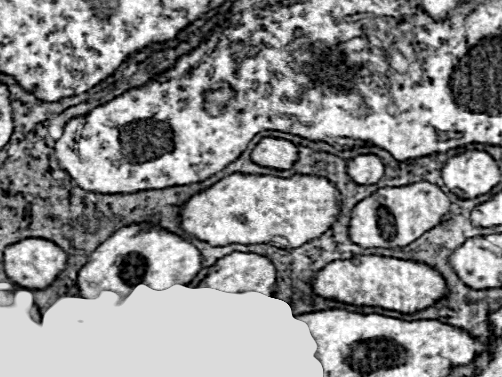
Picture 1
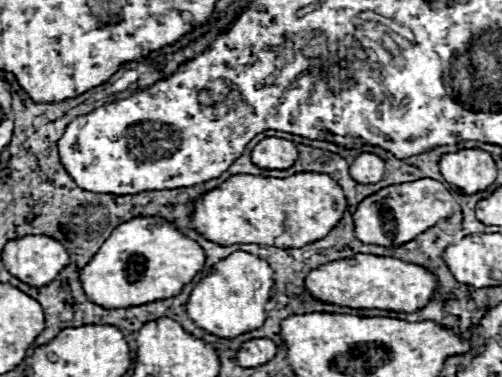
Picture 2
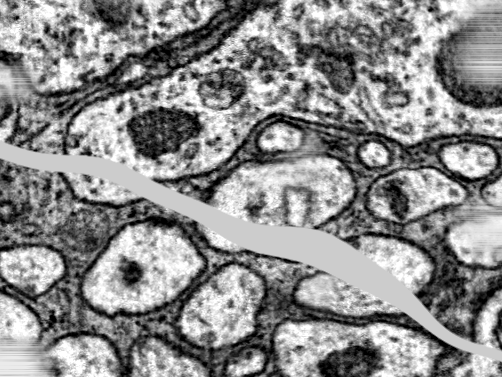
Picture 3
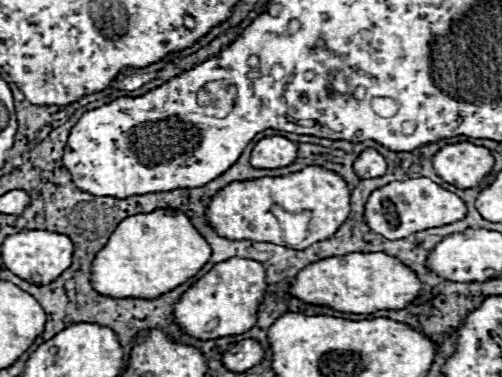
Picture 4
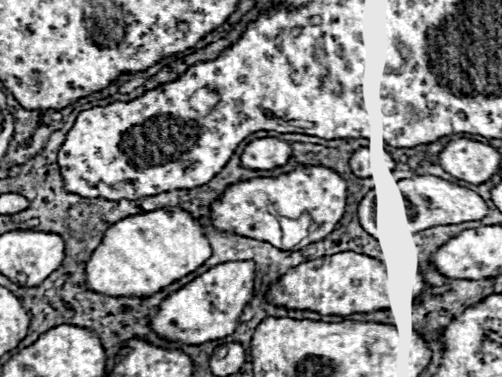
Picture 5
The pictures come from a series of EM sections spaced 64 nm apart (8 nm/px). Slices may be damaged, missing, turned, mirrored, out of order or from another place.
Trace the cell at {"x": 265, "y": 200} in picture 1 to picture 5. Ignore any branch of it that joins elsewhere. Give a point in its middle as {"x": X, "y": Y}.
{"x": 319, "y": 191}

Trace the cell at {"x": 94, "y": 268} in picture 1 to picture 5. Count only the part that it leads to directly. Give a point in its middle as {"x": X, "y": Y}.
{"x": 149, "y": 251}

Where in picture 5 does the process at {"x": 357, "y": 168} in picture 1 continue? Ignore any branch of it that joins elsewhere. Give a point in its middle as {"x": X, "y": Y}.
{"x": 363, "y": 163}

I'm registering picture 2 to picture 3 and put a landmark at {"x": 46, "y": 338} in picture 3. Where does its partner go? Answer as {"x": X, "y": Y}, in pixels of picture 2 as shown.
{"x": 50, "y": 329}

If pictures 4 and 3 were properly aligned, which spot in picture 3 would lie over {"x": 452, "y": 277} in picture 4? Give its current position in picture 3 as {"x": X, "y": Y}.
{"x": 459, "y": 260}

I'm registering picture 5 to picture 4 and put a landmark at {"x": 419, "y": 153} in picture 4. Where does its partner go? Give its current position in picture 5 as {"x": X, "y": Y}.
{"x": 426, "y": 152}

